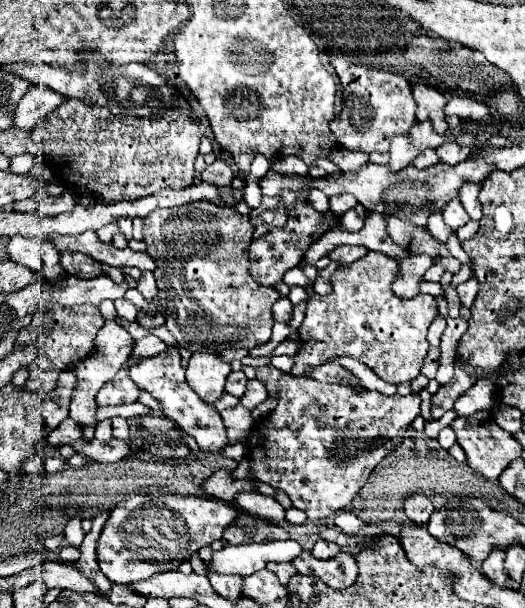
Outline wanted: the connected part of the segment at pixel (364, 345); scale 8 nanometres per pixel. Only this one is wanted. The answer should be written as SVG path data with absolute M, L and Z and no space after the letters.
M369 252L365 258L349 264L349 266L339 266L331 274L331 286L333 292L327 296L313 294L307 302L307 312L305 320L299 328L299 350L293 356L295 364L291 368L291 376L307 376L309 370L339 358L339 356L351 356L355 360L361 360L365 366L369 366L381 380L391 382L391 384L401 384L401 382L411 382L419 376L423 358L427 356L429 342L427 342L427 330L431 322L439 316L437 302L431 296L415 296L415 298L397 298L391 290L391 282L399 276L399 262L379 254L379 252Z

